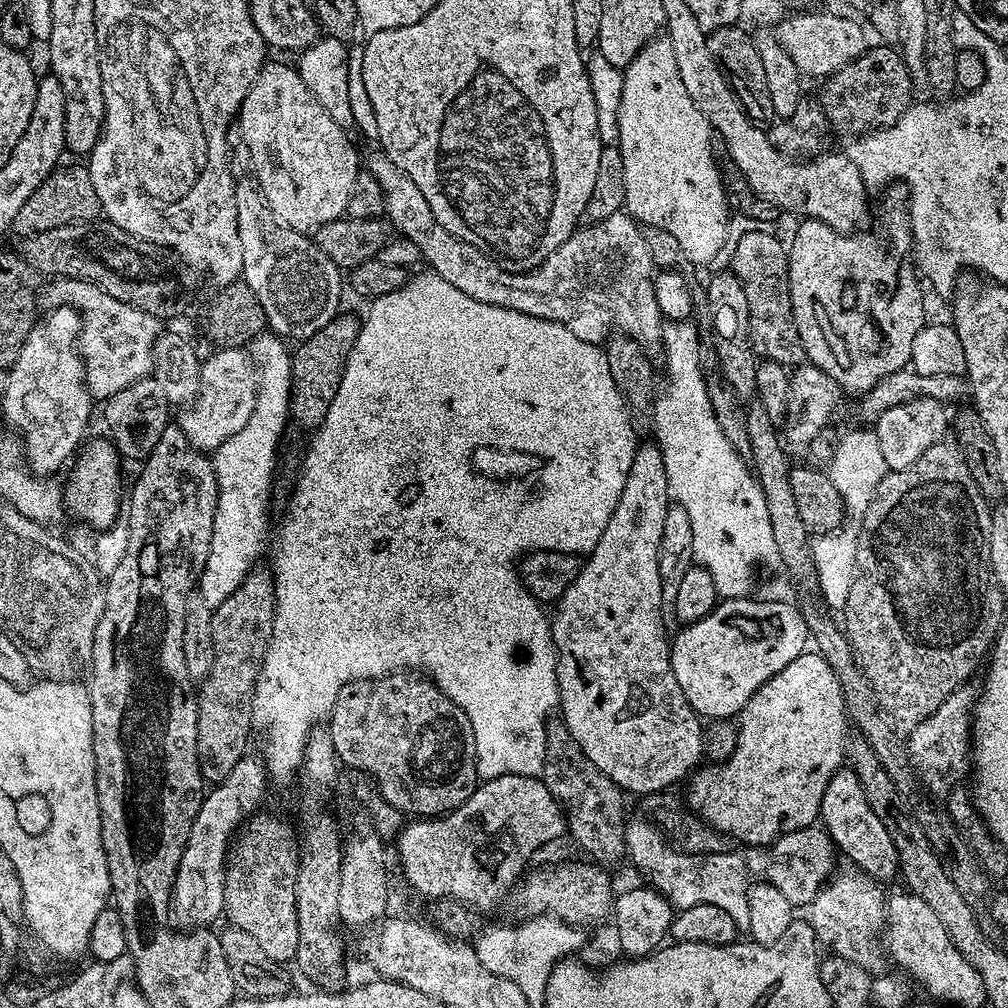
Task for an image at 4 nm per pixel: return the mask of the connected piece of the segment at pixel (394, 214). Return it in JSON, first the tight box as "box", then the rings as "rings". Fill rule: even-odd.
{"box":[367,150,662,346],"rings":[[[375,150],[368,156],[367,172],[372,175],[382,188],[384,195],[384,211],[389,225],[396,228],[401,237],[414,246],[418,246],[423,263],[431,271],[439,274],[454,290],[462,290],[470,298],[478,302],[486,302],[490,306],[502,306],[506,310],[518,310],[522,314],[530,314],[534,318],[553,320],[566,330],[570,330],[582,342],[590,342],[597,346],[603,345],[613,333],[629,336],[634,342],[643,346],[659,345],[662,335],[662,317],[654,292],[654,265],[650,258],[650,250],[646,250],[646,238],[641,225],[623,211],[614,213],[605,220],[585,223],[577,227],[571,238],[554,254],[547,256],[538,268],[528,272],[509,272],[501,262],[489,253],[478,250],[470,242],[462,242],[454,238],[434,218],[434,210],[430,210],[430,202],[422,198],[422,190],[410,182],[410,178],[383,151]]]}

